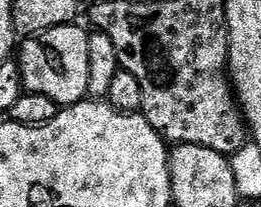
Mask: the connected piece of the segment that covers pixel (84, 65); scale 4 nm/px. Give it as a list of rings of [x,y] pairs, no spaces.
[[[70,24],[51,28],[46,34],[38,34],[35,38],[25,38],[20,43],[21,75],[28,93],[47,96],[55,100],[61,108],[76,106],[78,102],[86,101],[91,76],[89,49],[87,48],[90,31],[84,25],[82,26]]]

